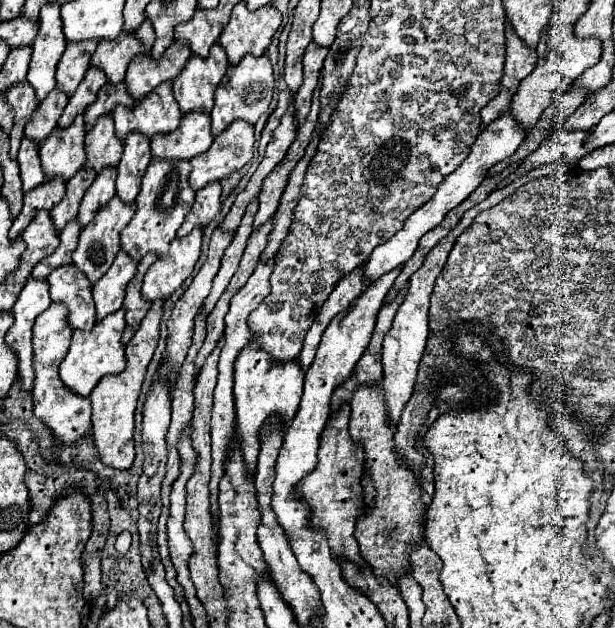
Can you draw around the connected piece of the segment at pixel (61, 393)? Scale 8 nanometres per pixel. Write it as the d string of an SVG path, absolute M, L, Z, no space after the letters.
M51 303L49 309L45 309L33 325L33 369L35 369L33 415L41 419L47 429L51 429L51 435L57 445L73 447L75 443L79 443L83 437L89 435L91 407L89 407L89 399L69 393L69 389L61 385L57 373L61 361L65 359L65 353L69 351L69 341L71 341L71 329L67 325L65 315L67 315L65 305Z

